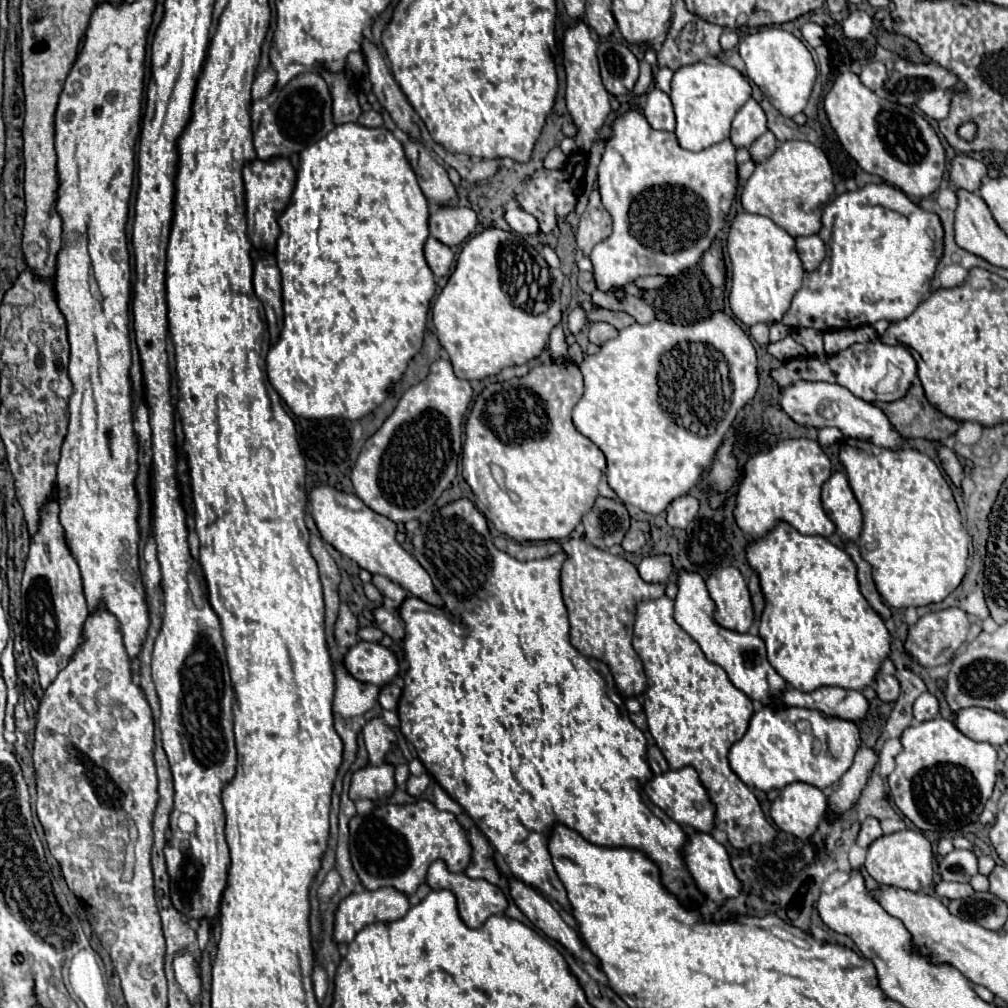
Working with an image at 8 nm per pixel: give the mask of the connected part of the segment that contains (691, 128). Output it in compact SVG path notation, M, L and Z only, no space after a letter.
M697 62L675 72L671 82L671 102L677 116L677 140L685 150L699 152L729 138L737 110L751 98L751 86L731 64Z

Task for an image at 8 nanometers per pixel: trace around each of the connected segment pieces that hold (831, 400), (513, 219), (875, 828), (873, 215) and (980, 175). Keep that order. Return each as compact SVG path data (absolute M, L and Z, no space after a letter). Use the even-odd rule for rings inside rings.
M799 380L781 390L781 408L797 424L803 424L803 426L815 426L815 428L835 426L841 430L845 438L867 440L867 442L873 442L875 446L883 446L891 450L897 450L903 446L903 436L899 436L899 432L891 432L891 424L887 424L887 416L883 416L879 408L875 408L871 402L859 400L857 396L853 396L847 388L839 384Z
M513 208L513 210L507 210L505 212L505 220L509 222L509 226L521 234L521 236L527 236L527 234L537 234L539 232L539 224L537 224L537 218L531 216L529 212L521 210L521 208Z
M867 818L863 824L861 824L861 832L857 836L857 844L867 848L873 840L877 840L879 836L883 836L883 830L879 826L879 820L877 818Z
M867 184L865 188L859 188L855 192L845 192L835 197L831 202L825 206L821 217L820 229L833 229L831 236L831 246L828 245L828 254L820 264L819 268L813 272L813 274L804 274L803 286L801 290L795 294L793 298L793 304L789 308L789 314L791 316L785 316L783 322L789 324L791 328L817 328L817 330L833 330L833 328L859 328L859 326L867 326L867 324L873 324L877 320L887 320L887 322L897 322L897 320L903 320L907 316L911 316L915 312L915 308L919 306L919 296L923 292L929 292L931 288L931 280L933 280L933 274L935 274L935 266L937 262L941 260L943 256L943 226L941 226L941 220L937 214L933 212L927 212L923 208L919 208L917 204L913 204L899 188L895 186L889 186L889 184ZM883 238L883 242L877 246L877 240Z
M955 156L951 162L951 188L959 190L965 188L969 192L977 192L983 178L987 176L987 166L971 156Z

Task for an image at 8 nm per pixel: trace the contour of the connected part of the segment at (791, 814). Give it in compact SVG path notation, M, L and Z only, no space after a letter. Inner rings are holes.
M793 782L771 804L771 818L779 830L801 840L811 836L827 812L825 794L805 782Z

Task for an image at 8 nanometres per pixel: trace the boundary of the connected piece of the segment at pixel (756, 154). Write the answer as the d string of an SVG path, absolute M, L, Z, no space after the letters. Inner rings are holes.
M767 130L763 136L759 136L751 146L749 146L749 154L751 154L751 160L755 164L761 164L763 160L767 160L777 148L777 138L773 136L771 130Z

